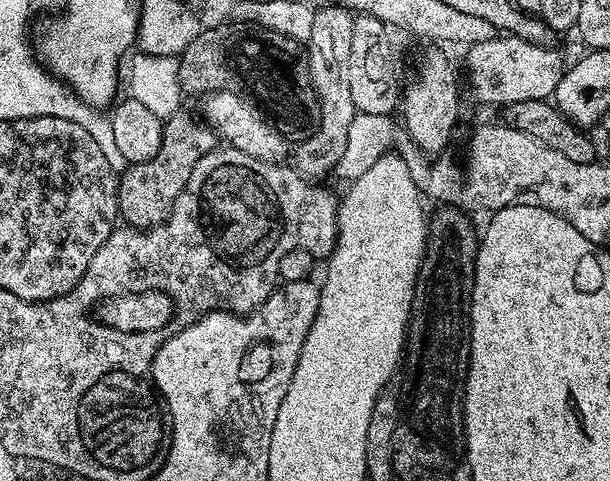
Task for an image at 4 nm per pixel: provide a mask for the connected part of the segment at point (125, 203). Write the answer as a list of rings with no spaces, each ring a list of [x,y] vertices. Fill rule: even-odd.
[[[177,112],[162,124],[160,150],[143,162],[127,165],[118,178],[118,212],[127,227],[149,230],[162,225],[174,210],[180,192],[205,154],[216,149],[216,135],[205,121]],[[198,121],[198,122],[197,122]],[[126,221],[126,222],[125,222]]]

